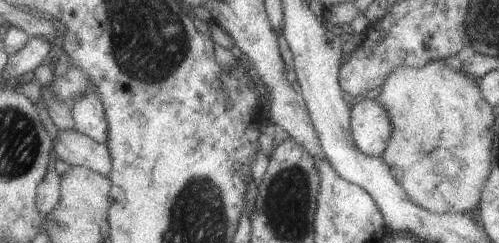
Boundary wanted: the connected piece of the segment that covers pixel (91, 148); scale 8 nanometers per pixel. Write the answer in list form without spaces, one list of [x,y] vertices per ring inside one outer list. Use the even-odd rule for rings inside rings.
[[[60,130],[54,147],[59,159],[74,166],[87,167],[106,176],[111,176],[114,170],[114,157],[109,145],[98,142],[79,130]]]

